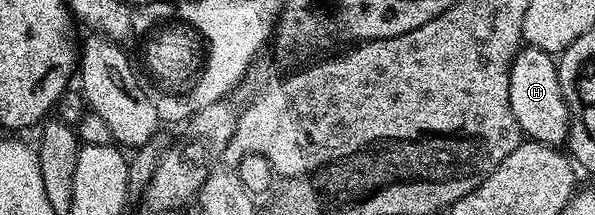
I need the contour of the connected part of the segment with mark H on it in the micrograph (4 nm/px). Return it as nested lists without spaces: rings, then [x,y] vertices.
[[[526,45],[518,50],[509,73],[509,95],[511,112],[515,112],[515,120],[526,139],[554,148],[560,147],[568,139],[569,109],[559,84],[554,55],[540,50],[538,46]]]

